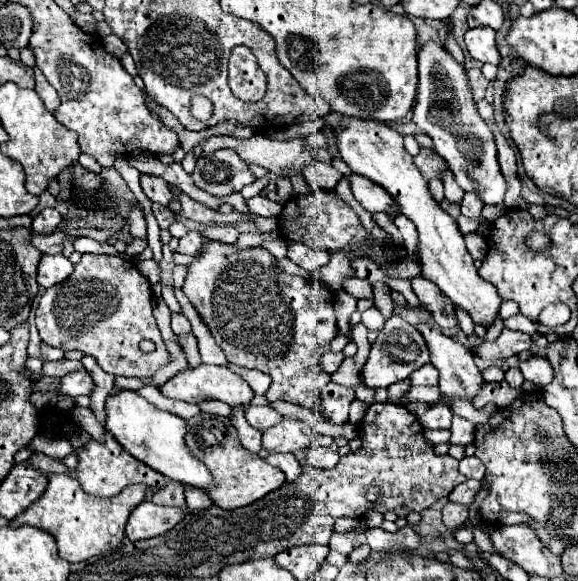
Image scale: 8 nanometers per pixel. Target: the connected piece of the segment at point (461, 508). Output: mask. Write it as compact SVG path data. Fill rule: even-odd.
M447 503L443 507L443 523L447 529L455 529L459 525L463 525L469 517L469 509L465 505L459 503Z

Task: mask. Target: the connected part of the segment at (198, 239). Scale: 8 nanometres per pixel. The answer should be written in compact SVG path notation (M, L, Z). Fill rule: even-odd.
M189 231L185 237L179 239L177 251L183 255L199 255L203 249L203 237L199 231Z

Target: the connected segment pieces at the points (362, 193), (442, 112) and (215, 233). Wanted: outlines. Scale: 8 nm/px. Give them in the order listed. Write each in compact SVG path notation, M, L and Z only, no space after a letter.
M351 173L347 175L353 195L355 199L363 205L363 209L367 211L383 211L387 213L389 205L393 205L393 197L389 193L385 193L385 189L381 189L381 185L369 181L367 177L361 177L359 173Z
M427 41L419 49L419 91L413 109L413 123L433 139L435 151L449 161L449 169L463 191L475 193L485 205L503 203L507 185L499 169L495 139L487 123L479 117L467 71L435 41Z
M213 225L203 231L203 237L207 241L219 241L219 243L235 243L237 241L237 229L233 225Z

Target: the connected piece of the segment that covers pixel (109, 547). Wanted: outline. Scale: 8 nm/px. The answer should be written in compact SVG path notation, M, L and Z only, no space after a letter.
M49 475L45 495L41 495L33 505L29 505L25 513L13 519L9 527L33 525L37 529L51 533L57 541L59 557L63 557L69 563L79 563L89 557L113 551L125 537L125 525L127 525L129 513L143 499L145 499L145 487L141 485L123 489L117 497L101 499L101 497L91 497L83 493L71 475Z

